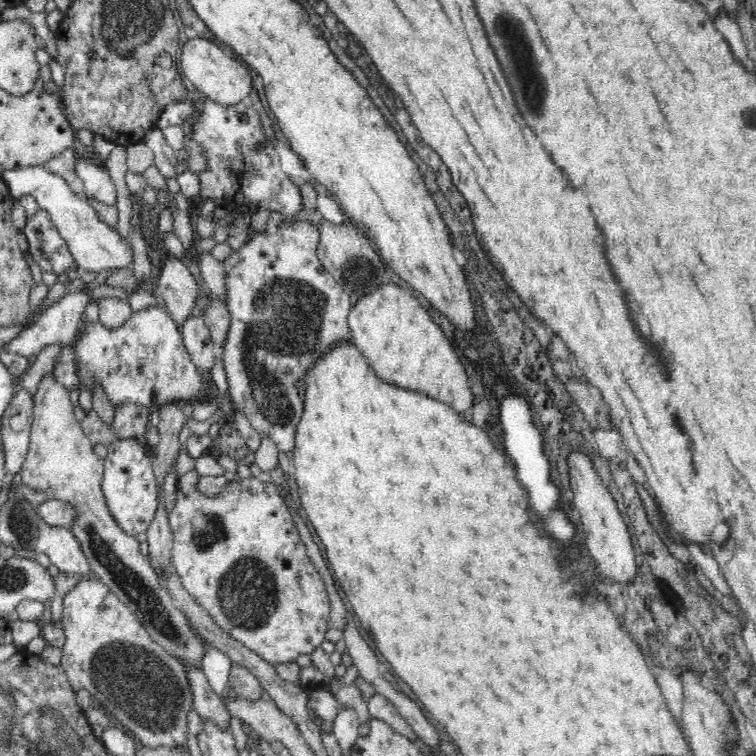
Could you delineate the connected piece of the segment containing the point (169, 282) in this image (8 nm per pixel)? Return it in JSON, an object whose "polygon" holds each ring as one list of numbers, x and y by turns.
{"polygon":[[173,254,166,259,160,270,157,288,167,304,169,315,181,328,188,316,194,313,193,308,200,294,199,285,182,259]]}

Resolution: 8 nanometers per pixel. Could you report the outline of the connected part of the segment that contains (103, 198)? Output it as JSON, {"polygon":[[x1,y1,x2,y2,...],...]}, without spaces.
{"polygon":[[76,158,76,174,83,184,83,195,91,196,102,204,116,205,116,186,109,171,90,160]]}

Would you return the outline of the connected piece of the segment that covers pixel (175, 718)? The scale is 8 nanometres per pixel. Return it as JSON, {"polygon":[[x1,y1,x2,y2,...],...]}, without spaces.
{"polygon":[[96,577,82,578,79,585,64,596,64,618,58,624,66,636,61,650,61,664,71,687,88,690,91,696,112,716,141,746,186,747,188,730,186,719,193,710,192,687,186,671,176,657,168,654,158,642,153,642,130,610]]}

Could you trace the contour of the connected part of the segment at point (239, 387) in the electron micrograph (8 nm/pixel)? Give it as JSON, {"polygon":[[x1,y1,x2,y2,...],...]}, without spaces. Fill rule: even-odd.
{"polygon":[[294,222,276,228,276,234,262,234,248,244,231,252,223,261,227,290,227,309,231,321,226,340,219,351,226,371,229,393,236,410,248,418,257,431,264,432,279,451,291,456,295,445,295,430,301,421,305,376,318,364,334,345,351,340,347,318,350,307,349,293,323,267,317,257,320,226,310,222]]}

